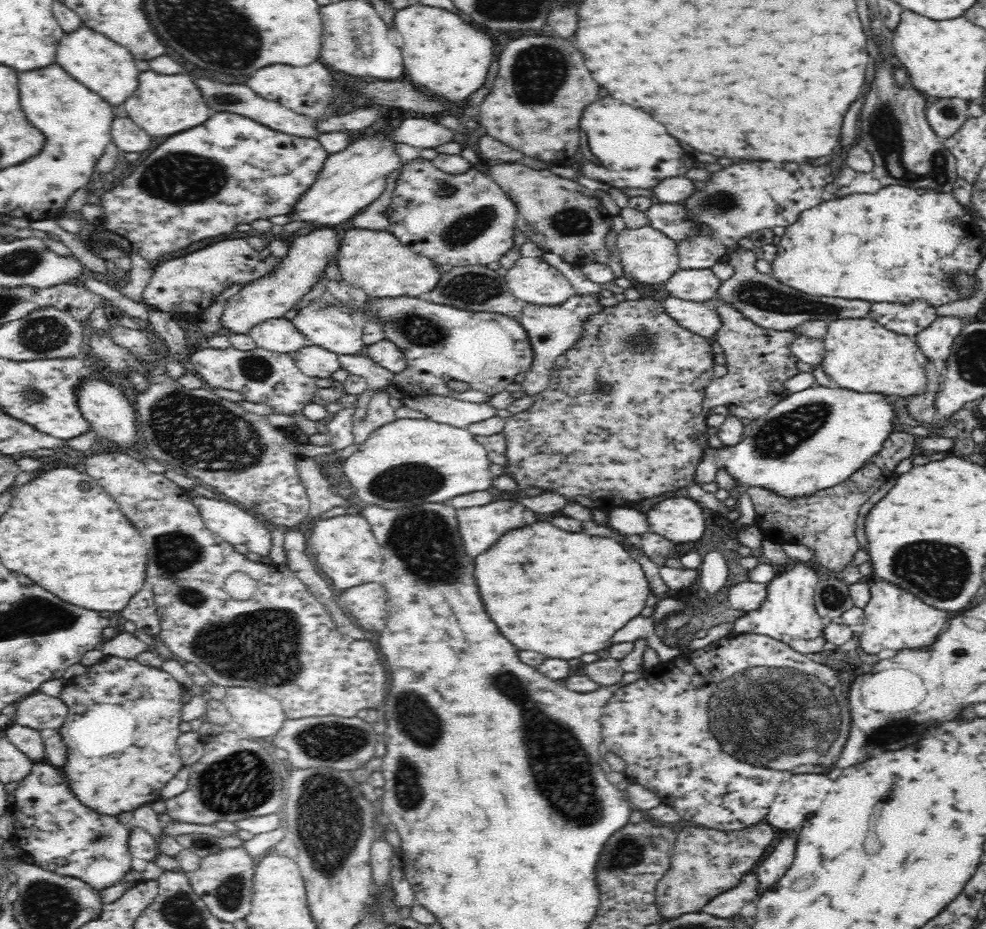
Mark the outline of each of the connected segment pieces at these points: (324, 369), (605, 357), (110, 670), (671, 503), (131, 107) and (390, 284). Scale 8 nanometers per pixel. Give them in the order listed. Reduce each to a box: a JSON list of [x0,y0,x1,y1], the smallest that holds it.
[[293,344,341,378],[502,297,715,510],[58,657,186,815],[648,497,704,542],[121,72,210,136],[334,229,442,297]]

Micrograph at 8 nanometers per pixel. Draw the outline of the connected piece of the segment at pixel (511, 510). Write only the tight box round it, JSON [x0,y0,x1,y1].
[458,502,536,558]

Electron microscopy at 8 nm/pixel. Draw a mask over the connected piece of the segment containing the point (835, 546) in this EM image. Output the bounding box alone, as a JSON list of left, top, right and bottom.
[746,431,915,572]

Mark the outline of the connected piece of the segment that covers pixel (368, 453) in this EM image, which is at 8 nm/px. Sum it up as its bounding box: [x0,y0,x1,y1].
[340,418,493,508]

